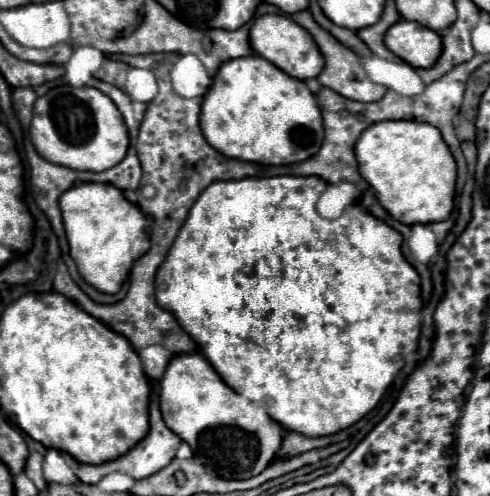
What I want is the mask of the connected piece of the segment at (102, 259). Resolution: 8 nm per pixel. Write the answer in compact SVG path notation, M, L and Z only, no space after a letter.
M78 183L70 187L60 195L60 209L70 245L70 257L76 261L84 281L102 293L118 293L134 261L138 261L150 249L152 219L138 205L130 203L118 187L110 183Z

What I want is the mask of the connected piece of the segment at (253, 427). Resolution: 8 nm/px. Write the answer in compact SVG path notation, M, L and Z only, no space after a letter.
M200 353L172 357L160 391L160 409L166 425L190 445L198 463L224 479L248 479L262 473L282 443L282 425L264 409L240 407L238 395L222 383L220 375Z

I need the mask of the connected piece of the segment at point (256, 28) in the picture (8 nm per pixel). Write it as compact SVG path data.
M262 15L254 21L250 27L250 47L260 57L274 63L278 69L286 71L294 79L312 79L318 77L318 71L322 71L322 55L318 55L316 43L310 39L310 33L292 19L284 15Z

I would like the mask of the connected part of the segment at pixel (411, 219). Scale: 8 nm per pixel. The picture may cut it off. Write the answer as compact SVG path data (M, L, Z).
M380 121L358 139L356 159L360 175L374 189L378 203L400 223L436 223L450 217L456 191L456 163L440 131L418 121Z

